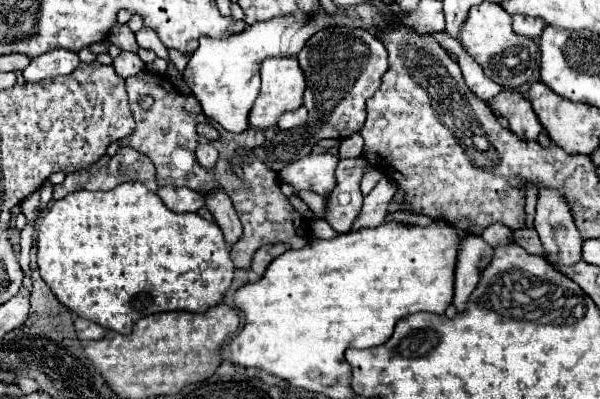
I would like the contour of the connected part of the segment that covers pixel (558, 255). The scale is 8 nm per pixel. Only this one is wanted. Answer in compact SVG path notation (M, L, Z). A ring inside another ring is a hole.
M539 189L535 229L555 265L573 265L581 261L583 239L573 221L567 199L557 189Z

